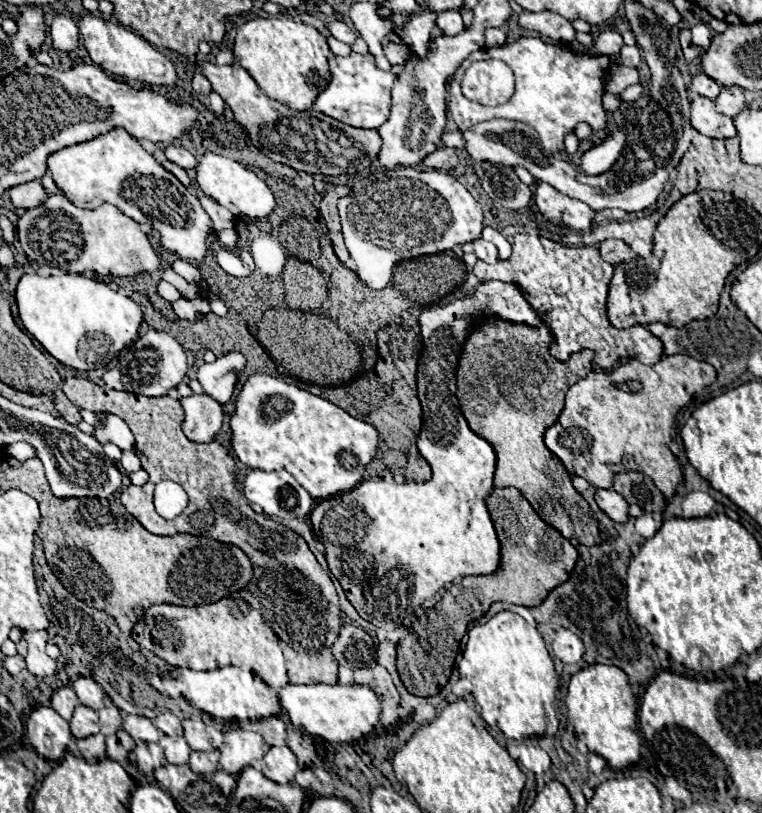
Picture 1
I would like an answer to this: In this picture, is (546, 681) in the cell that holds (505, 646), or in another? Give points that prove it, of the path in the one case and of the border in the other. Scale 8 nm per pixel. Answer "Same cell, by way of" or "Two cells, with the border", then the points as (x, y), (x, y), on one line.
Same cell, by way of (530, 657)

